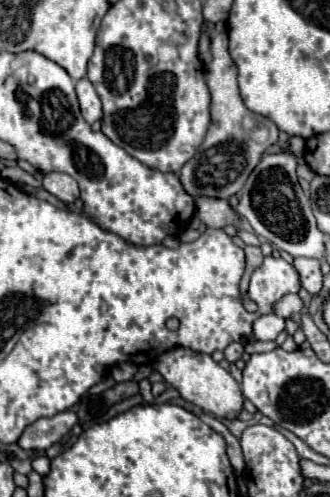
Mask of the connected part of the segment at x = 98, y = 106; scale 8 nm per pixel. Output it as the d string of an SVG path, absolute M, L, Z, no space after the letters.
M84 77L80 81L76 81L76 93L78 93L78 101L80 101L80 109L82 115L88 123L94 123L98 119L102 119L102 103L100 97L94 89L94 85Z

